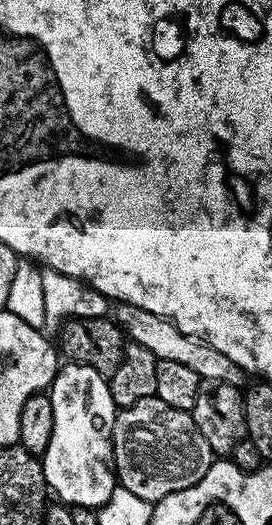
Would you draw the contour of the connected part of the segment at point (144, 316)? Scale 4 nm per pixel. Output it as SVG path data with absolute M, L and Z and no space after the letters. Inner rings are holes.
M120 304L115 307L115 310L115 321L125 335L131 341L142 344L142 348L150 348L150 352L154 352L156 359L178 360L178 364L186 364L186 368L194 368L197 376L209 383L225 382L239 387L245 385L245 371L234 365L230 356L222 356L222 352L218 352L218 348L214 348L209 342L202 342L198 338L192 338L190 335L182 333L170 318L159 318L154 316L154 312L146 312L146 308L137 306Z

